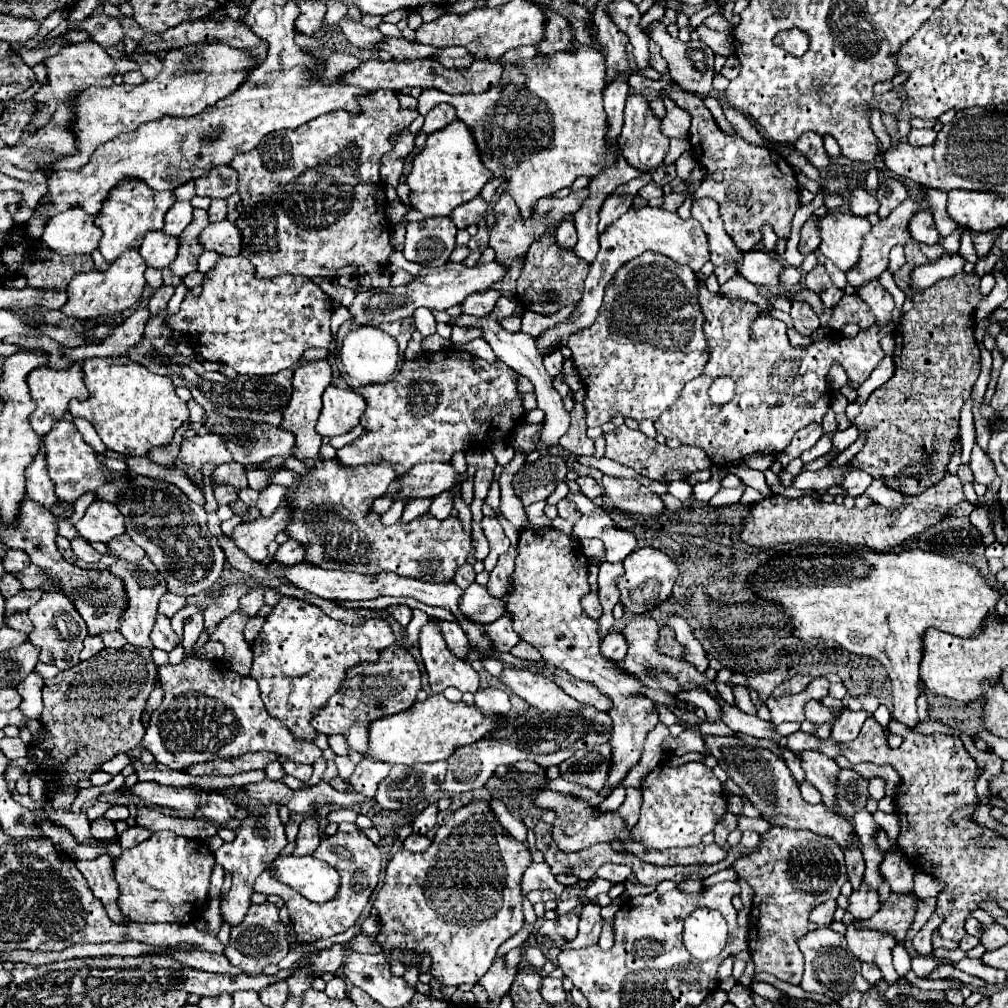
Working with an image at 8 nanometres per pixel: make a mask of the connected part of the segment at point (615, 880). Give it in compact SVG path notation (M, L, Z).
M611 862L609 864L603 864L599 868L599 872L597 872L597 878L605 878L611 884L621 884L621 866L611 864Z

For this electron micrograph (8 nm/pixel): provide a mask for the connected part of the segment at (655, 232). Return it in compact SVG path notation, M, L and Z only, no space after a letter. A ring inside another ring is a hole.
M643 206L643 208L629 208L619 220L615 220L615 224L609 224L605 228L605 232L601 232L599 236L599 254L595 258L595 262L589 268L589 274L585 278L585 288L583 288L583 298L579 300L575 312L565 320L555 324L553 328L545 330L543 334L539 334L535 338L539 354L547 356L555 350L559 350L561 346L567 344L569 336L573 336L575 332L581 332L583 328L589 328L595 318L597 312L603 304L603 290L609 284L609 280L613 278L613 274L629 260L633 260L635 256L643 254L645 250L653 250L659 254L669 256L671 260L679 262L679 264L687 264L691 266L691 270L697 274L703 264L709 260L709 250L707 250L707 234L703 232L701 224L693 218L689 220L681 220L677 214L667 212L665 208L651 208L651 206Z

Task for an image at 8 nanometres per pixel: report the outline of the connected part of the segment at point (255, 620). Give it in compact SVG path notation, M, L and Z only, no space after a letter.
M253 616L249 622L247 622L247 626L245 626L245 632L243 632L243 636L245 636L245 640L251 644L251 642L255 642L255 636L261 632L261 628L263 628L263 624L265 624L265 616Z

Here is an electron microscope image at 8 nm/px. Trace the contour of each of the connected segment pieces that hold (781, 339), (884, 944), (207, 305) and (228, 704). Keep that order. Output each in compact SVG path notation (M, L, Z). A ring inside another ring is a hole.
M699 284L699 302L701 302L701 310L705 316L703 332L707 338L709 362L705 364L703 374L697 380L685 384L683 392L679 394L679 400L671 408L667 408L667 412L663 412L659 416L659 420L655 420L655 430L657 430L657 434L661 434L665 438L677 438L681 444L701 448L711 458L711 462L721 468L731 464L733 450L737 450L741 454L741 458L751 456L755 452L777 454L777 452L783 452L791 444L791 438L797 430L805 428L811 422L821 424L821 420L831 404L831 390L827 386L827 372L831 370L831 364L839 362L851 380L855 380L859 384L865 382L869 378L869 374L873 372L873 368L885 356L881 350L881 344L879 344L881 338L885 334L891 334L895 328L895 324L891 320L891 324L885 324L883 328L871 326L871 328L859 330L859 334L855 338L845 338L841 334L835 334L835 338L833 338L831 334L827 334L821 342L813 342L807 348L803 348L803 346L795 348L789 344L789 338L785 334L787 326L781 320L775 320L769 314L769 310L761 310L753 302L731 300L721 294L711 294L705 288L705 284ZM719 376L729 376L737 386L735 396L721 406L713 404L707 394L709 384Z
M855 922L847 924L845 940L849 950L861 960L861 962L873 962L881 968L881 974L887 984L897 982L897 972L891 962L891 950L897 944L893 936L887 936L883 932L875 932L869 928L859 928Z
M219 256L215 266L205 272L203 294L193 296L191 290L187 290L179 312L169 316L167 324L171 330L189 336L193 350L201 354L203 360L227 364L245 376L261 376L291 368L307 348L328 348L331 341L329 322L333 314L331 306L333 300L329 300L325 292L315 282L311 282L311 278L283 274L259 280L255 278L255 268L247 258Z
M193 656L177 666L161 666L159 674L165 696L159 708L161 714L153 714L143 736L143 748L171 770L183 770L195 762L241 756L257 750L267 750L301 764L313 764L321 758L321 750L313 742L295 740L281 720L267 714L259 686L253 678L241 678L217 660L207 662Z

